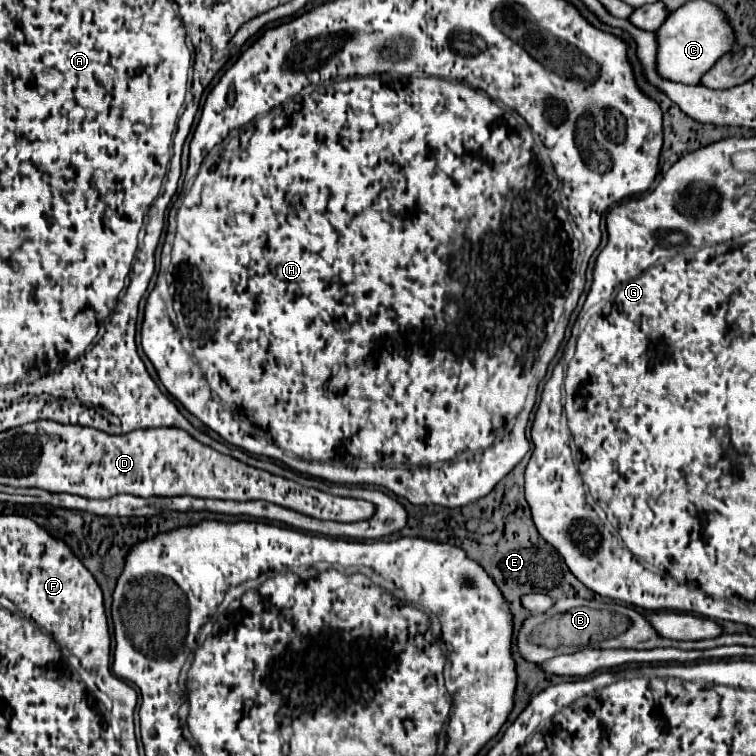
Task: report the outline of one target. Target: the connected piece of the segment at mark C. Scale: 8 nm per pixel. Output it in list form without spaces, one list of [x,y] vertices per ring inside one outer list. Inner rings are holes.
[[[687,2],[673,10],[655,30],[657,36],[657,72],[661,78],[679,84],[699,84],[701,76],[727,52],[731,52],[731,30],[723,26],[723,14],[707,2]]]

